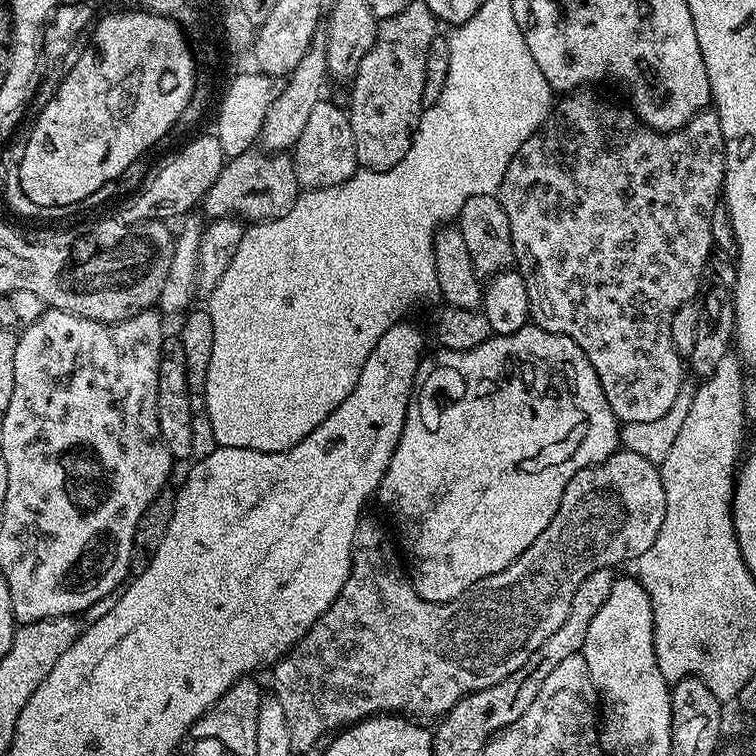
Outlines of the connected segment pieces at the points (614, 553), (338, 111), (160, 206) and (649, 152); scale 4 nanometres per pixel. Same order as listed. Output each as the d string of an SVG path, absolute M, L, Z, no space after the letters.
M618 450L601 464L578 470L578 474L570 478L560 499L558 510L554 518L550 518L550 526L546 526L546 530L542 530L542 534L538 534L538 538L534 538L534 542L530 542L527 550L517 560L510 562L506 570L498 570L498 574L490 574L490 578L482 578L482 582L470 586L470 590L466 590L458 598L445 604L426 602L416 593L411 579L402 567L401 557L390 536L388 541L387 534L374 521L368 518L361 519L360 525L356 527L356 543L352 549L352 569L338 598L334 598L330 610L326 610L326 614L322 614L322 618L318 618L318 622L310 626L307 634L282 659L276 661L270 672L271 691L278 698L278 702L282 702L282 710L286 710L286 722L290 730L290 746L293 753L308 752L327 732L335 733L345 726L351 726L377 714L403 714L408 718L424 718L420 716L439 718L450 711L464 696L478 690L486 690L502 682L502 678L514 674L514 670L518 670L518 666L522 666L522 662L526 662L526 658L530 658L530 654L534 654L534 650L538 650L538 646L542 646L542 642L546 642L546 638L550 638L550 634L554 634L554 630L558 630L562 622L566 622L566 614L570 614L570 602L574 602L574 590L582 586L586 574L594 574L594 570L603 568L615 569L616 564L622 563L623 560L639 561L640 556L646 554L650 546L654 546L654 538L658 538L658 530L662 530L662 522L665 518L666 490L662 486L659 467L639 454Z
M321 98L310 113L310 119L302 129L295 148L290 152L292 169L301 189L329 188L346 182L358 170L354 150L354 130L350 130L350 118L343 107Z
M215 134L196 136L189 144L181 146L177 152L172 152L160 165L153 167L145 176L140 187L131 193L127 203L129 224L146 222L147 220L171 221L171 216L183 217L192 207L199 205L204 196L214 186L218 174L224 169L226 157Z
M577 90L555 101L552 113L545 118L543 126L533 136L526 138L526 142L522 142L518 154L514 154L510 166L506 166L506 178L502 178L498 199L502 210L506 210L506 218L510 218L512 254L515 267L526 282L531 323L550 334L558 334L578 342L582 354L586 354L590 366L594 366L594 374L598 374L598 382L602 382L606 402L610 402L610 410L614 410L621 425L653 422L670 410L674 398L686 384L684 368L680 365L683 364L682 357L676 353L676 347L670 338L670 318L674 318L683 304L693 303L697 299L700 281L704 278L704 267L708 265L714 252L710 218L721 203L724 191L722 126L715 111L705 110L678 130L655 132L649 124L640 121L631 108L607 104L592 92L595 91Z

